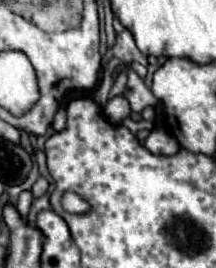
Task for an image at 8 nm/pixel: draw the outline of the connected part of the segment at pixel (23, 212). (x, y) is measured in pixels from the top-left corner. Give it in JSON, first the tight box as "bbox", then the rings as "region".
{"bbox":[17,192,33,220],"region":[[[23,192],[23,194],[19,196],[19,200],[17,200],[17,212],[19,212],[19,216],[21,216],[23,220],[25,220],[25,218],[27,218],[27,214],[29,214],[31,200],[33,200],[31,192]]]}

